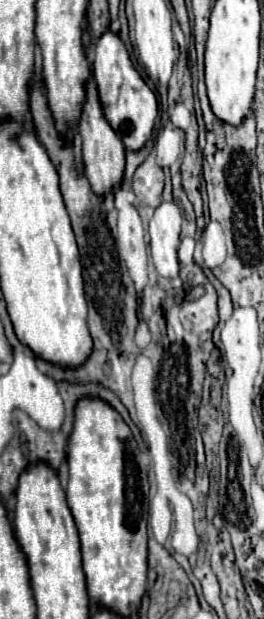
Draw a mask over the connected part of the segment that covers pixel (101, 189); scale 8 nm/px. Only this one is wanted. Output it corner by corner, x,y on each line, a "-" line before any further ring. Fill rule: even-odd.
93,79
87,83
87,101
83,105
83,115
79,121
79,135
83,141
83,163
85,163
85,177
91,183
91,189
95,195
107,195
115,193
123,181
123,171
125,171
125,147
119,143
119,137
115,131
111,131
111,125
107,123
99,97
97,97
97,87

